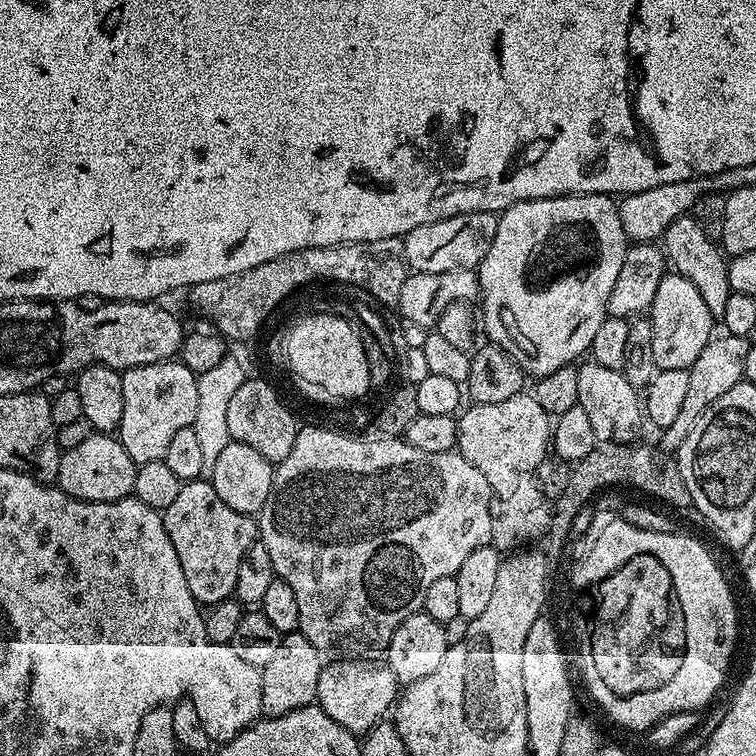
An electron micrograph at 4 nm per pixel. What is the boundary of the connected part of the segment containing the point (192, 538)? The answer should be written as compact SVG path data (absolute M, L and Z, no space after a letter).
M207 479L181 483L178 498L163 509L164 529L178 554L186 586L201 606L213 606L229 599L238 582L238 566L246 550L258 540L258 524L249 513L233 510L218 498L218 490Z

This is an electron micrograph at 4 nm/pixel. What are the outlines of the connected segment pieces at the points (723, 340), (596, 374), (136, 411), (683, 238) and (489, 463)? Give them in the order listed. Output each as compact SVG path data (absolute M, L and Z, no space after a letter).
M720 334L710 339L703 348L702 354L694 358L692 367L687 369L689 381L682 410L675 416L675 421L659 433L660 443L658 444L665 453L675 453L676 449L682 446L682 442L686 442L686 434L694 430L694 422L698 422L698 418L702 418L702 414L706 414L706 410L710 410L710 406L718 402L722 394L726 394L726 390L730 390L744 380L746 354L749 353L750 346L751 341L747 337Z
M593 362L579 365L578 407L586 410L600 444L625 444L635 441L642 422L641 393L626 380L621 370L610 369Z
M176 358L123 369L122 422L118 439L137 466L163 460L174 434L193 427L198 414L197 377Z
M695 215L680 216L674 222L670 222L662 237L662 251L667 263L671 267L673 264L676 267L673 269L682 278L686 278L686 282L694 282L694 290L702 294L702 302L706 302L706 310L710 310L712 317L723 317L726 300L733 292L728 277L728 260L721 245L709 238L702 226L698 226Z
M532 394L506 398L506 402L472 404L468 406L468 409L466 408L458 416L456 448L460 455L466 458L466 462L470 462L470 466L474 466L474 470L478 470L478 474L482 474L482 478L486 478L486 482L492 488L493 497L513 493L521 481L531 477L541 462L549 455L553 421Z

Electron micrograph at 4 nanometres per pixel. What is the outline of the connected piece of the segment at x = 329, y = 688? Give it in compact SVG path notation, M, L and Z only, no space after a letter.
M336 658L333 664L325 663L318 678L318 706L338 726L353 734L367 734L384 716L393 711L398 699L398 685L394 670L376 658Z

